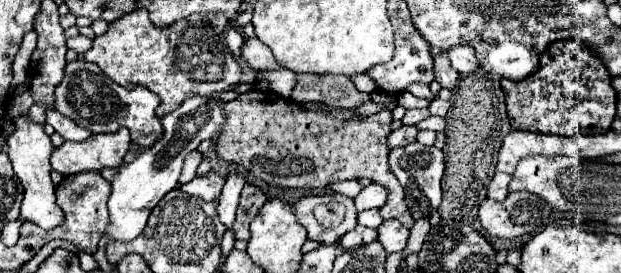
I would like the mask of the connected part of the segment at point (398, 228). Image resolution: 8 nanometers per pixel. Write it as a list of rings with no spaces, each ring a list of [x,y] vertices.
[[[384,220],[378,228],[378,242],[384,246],[386,252],[404,250],[410,230],[402,226],[398,220]]]

